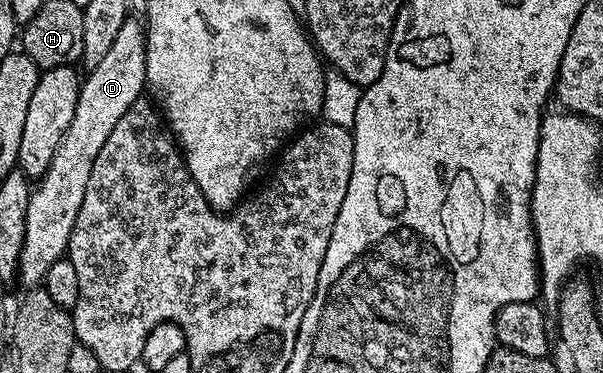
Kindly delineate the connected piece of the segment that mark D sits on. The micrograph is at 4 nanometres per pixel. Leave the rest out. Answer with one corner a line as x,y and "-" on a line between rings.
128,19
116,34
108,55
85,74
78,90
76,115
72,115
72,123
68,123
68,131
56,149
48,171
33,186
24,219
24,243
18,264
21,284
41,286
50,268
61,257
63,260
67,256
72,227
76,215
80,215
80,203
84,203
88,175
92,175
92,163
96,163
100,147
104,147
108,135
112,135
112,127
120,123
120,115
140,100
146,88
146,31
141,20

